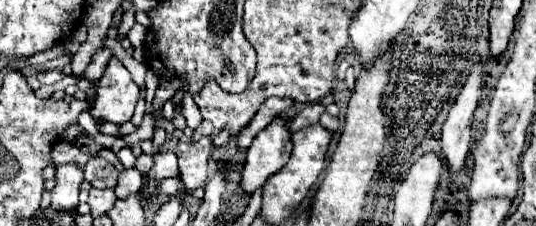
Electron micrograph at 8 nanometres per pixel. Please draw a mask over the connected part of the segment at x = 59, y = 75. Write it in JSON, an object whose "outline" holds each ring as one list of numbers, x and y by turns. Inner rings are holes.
{"outline":[[45,69,45,71,37,71,37,79,45,85,49,83,57,83,63,79,63,71,61,69]]}

